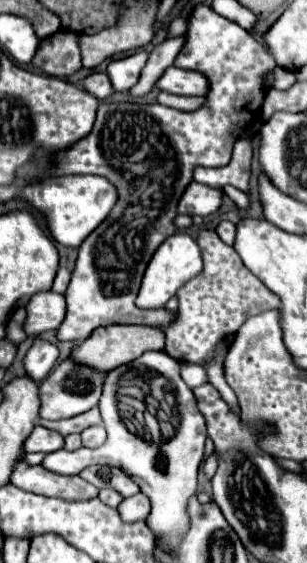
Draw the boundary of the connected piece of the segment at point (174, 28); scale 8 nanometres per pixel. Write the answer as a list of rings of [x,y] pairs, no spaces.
[[[175,17],[167,25],[167,37],[181,37],[187,31],[187,21],[181,17]]]

